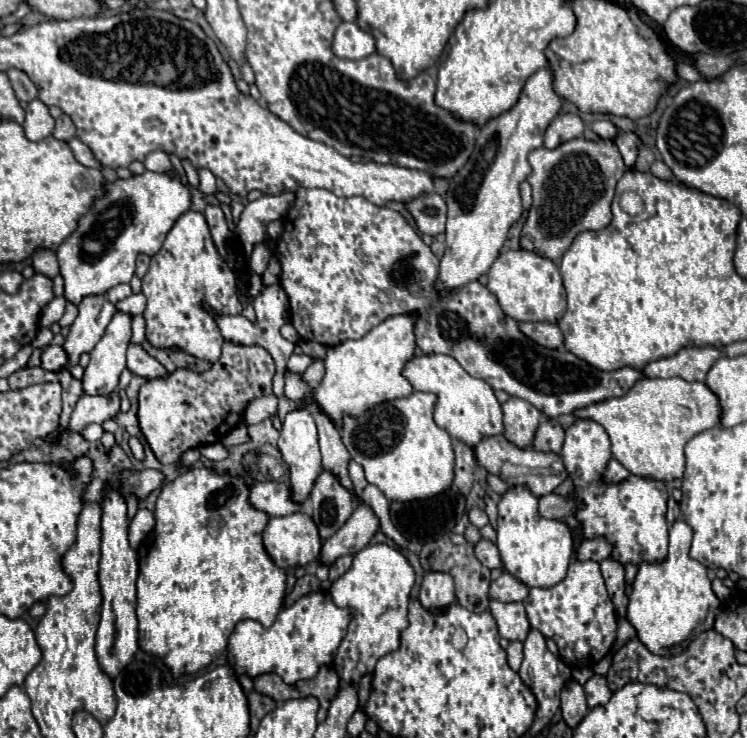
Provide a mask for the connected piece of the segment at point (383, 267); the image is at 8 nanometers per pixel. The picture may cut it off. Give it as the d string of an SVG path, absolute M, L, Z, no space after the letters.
M298 188L296 202L284 218L284 232L278 240L276 258L282 264L280 284L290 300L294 328L306 340L314 340L322 346L336 346L346 340L358 340L376 324L388 320L388 316L408 314L416 318L414 334L422 352L448 354L456 358L470 376L486 380L494 390L504 390L510 396L528 400L548 418L572 414L578 408L586 408L606 398L624 396L634 386L634 382L642 378L640 370L634 368L602 372L566 350L538 346L520 332L516 320L500 310L496 296L480 282L468 282L448 294L442 292L440 296L440 292L434 288L440 260L432 254L430 246L420 240L420 236L398 212L380 208L360 196L340 198L328 190Z

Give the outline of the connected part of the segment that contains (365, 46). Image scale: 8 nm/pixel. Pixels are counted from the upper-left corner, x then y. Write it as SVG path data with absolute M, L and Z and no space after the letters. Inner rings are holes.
M342 22L334 32L332 52L344 60L362 60L376 52L376 42L356 22Z

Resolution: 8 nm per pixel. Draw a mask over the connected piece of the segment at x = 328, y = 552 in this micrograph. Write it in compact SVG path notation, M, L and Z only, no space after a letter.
M358 504L354 514L348 518L348 522L328 540L324 540L320 550L320 564L330 566L334 560L338 560L344 554L356 554L362 548L366 548L372 540L372 536L380 530L380 522L376 514L366 506Z

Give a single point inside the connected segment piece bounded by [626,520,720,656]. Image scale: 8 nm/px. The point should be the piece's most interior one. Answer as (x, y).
(669, 604)

